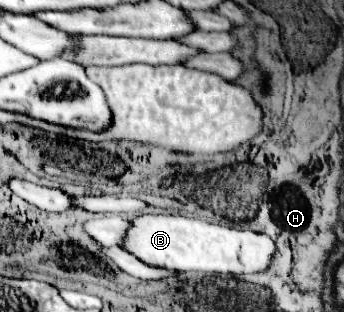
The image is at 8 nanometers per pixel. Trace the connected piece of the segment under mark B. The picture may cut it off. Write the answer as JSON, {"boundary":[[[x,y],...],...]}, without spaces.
{"boundary":[[[177,214],[135,216],[131,220],[127,236],[121,242],[121,248],[155,268],[167,268],[173,272],[197,270],[208,276],[221,277],[245,272],[263,272],[271,264],[275,254],[275,244],[265,234],[257,234],[251,230],[235,230]]]}

